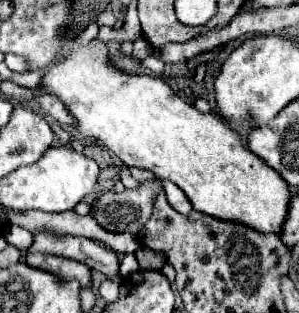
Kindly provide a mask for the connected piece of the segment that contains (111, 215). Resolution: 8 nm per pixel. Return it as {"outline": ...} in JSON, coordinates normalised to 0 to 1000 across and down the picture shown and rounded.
{"outline":[[[535,575],[482,581],[462,607],[375,613],[355,607],[321,633],[321,684],[314,703],[361,741],[435,741],[462,748],[462,735],[495,709],[508,684],[515,626],[542,607]]]}

